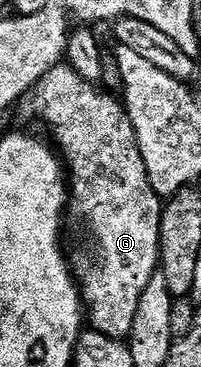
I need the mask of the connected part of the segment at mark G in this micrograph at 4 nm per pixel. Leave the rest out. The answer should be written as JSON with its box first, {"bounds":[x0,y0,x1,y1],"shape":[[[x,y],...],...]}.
{"bounds":[26,63,162,341],"shape":[[[61,63],[53,67],[33,87],[26,98],[26,104],[28,104],[29,115],[37,117],[52,132],[53,138],[51,137],[51,140],[54,142],[66,170],[68,204],[62,222],[62,237],[66,242],[68,268],[72,270],[72,278],[76,280],[76,287],[80,290],[80,299],[83,308],[86,310],[87,324],[98,330],[102,335],[113,337],[116,341],[124,341],[130,335],[134,325],[134,314],[138,311],[138,299],[142,297],[142,291],[146,289],[146,283],[158,271],[160,262],[160,210],[162,208],[162,198],[156,194],[154,187],[150,187],[150,179],[146,175],[146,163],[142,163],[142,151],[138,147],[134,123],[130,123],[130,115],[127,109],[113,94],[105,91],[99,84],[82,79],[82,75],[78,75],[78,71],[74,71],[67,63]]]}

